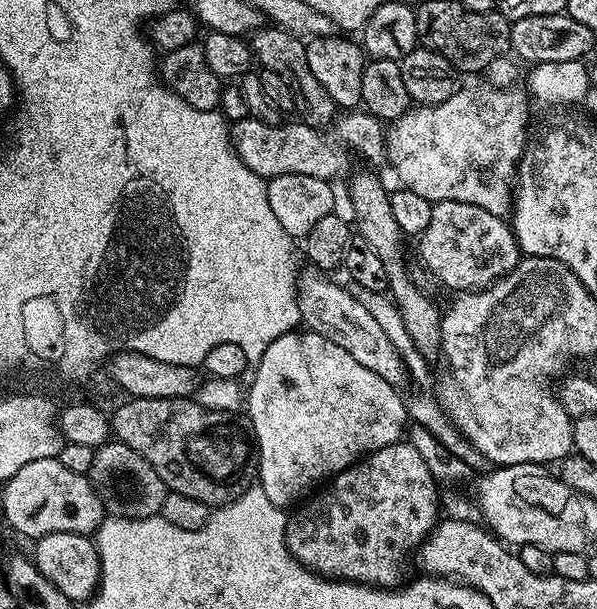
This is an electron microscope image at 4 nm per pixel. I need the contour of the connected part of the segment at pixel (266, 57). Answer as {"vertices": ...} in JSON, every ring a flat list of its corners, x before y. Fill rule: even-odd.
{"vertices":[[264,25,250,36,249,42,258,66,264,71,272,71,285,77,291,84,291,90,295,92,295,111,302,122,308,123,311,127,322,128,323,123,330,124,336,118,336,105,329,97,329,93,325,93,321,81,313,77,307,60,307,49,300,36,290,35,274,25]]}

